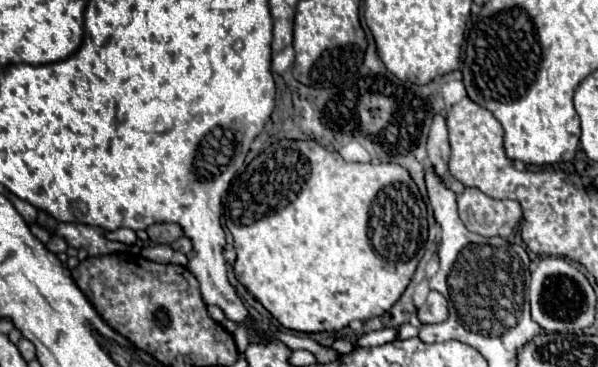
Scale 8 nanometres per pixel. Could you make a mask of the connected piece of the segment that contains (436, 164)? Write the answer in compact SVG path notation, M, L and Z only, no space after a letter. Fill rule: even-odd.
M438 114L434 116L434 124L428 136L428 160L434 172L444 180L448 174L448 160L450 160L450 144L448 144L448 130L444 118Z

